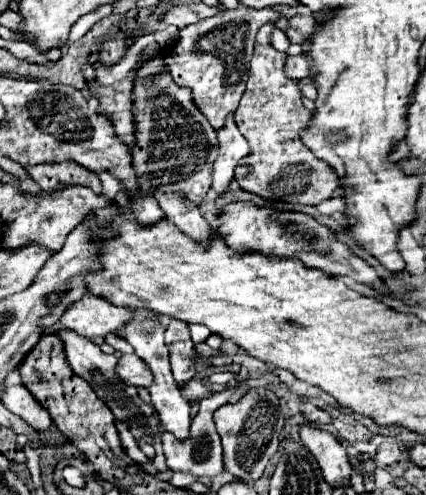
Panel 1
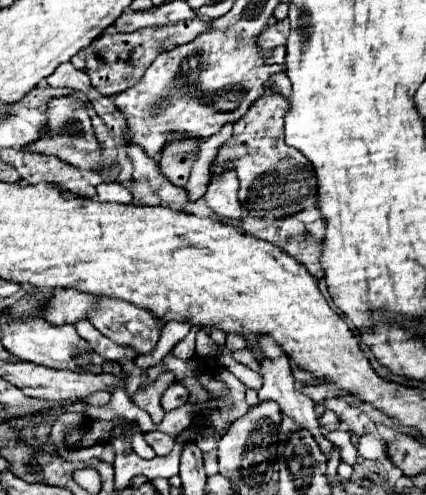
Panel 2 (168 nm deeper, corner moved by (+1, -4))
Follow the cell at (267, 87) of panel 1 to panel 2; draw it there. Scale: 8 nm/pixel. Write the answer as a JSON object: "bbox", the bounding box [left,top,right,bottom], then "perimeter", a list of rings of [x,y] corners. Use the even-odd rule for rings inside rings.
{"bbox":[212,93,316,217],"perimeter":[[[278,93],[262,95],[248,113],[234,123],[232,137],[220,147],[212,161],[212,173],[234,169],[240,181],[238,201],[254,217],[288,217],[302,207],[316,203],[316,177],[312,165],[298,151],[284,143],[284,113],[288,101]]]}

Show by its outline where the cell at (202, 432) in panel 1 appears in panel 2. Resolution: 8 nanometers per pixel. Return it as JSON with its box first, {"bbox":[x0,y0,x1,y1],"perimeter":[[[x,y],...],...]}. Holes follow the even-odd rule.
{"bbox":[144,431,172,455],"perimeter":[[[162,431],[144,433],[144,439],[156,451],[156,455],[168,455],[172,451],[172,437],[162,433]]]}

